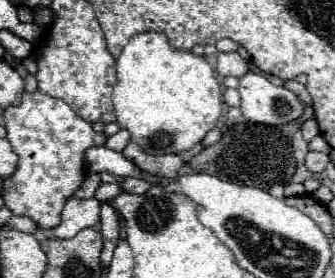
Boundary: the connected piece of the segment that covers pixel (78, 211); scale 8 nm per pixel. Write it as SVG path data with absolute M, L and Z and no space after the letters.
M71 197L65 203L65 209L61 213L61 225L55 229L41 231L39 237L59 237L59 239L71 239L85 227L95 227L99 223L99 207L101 203L91 199L75 199Z

